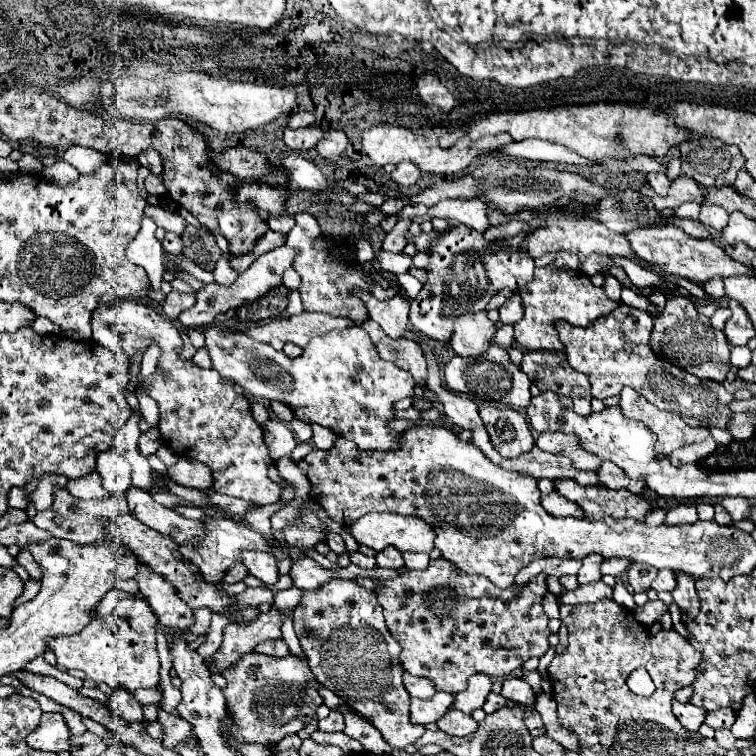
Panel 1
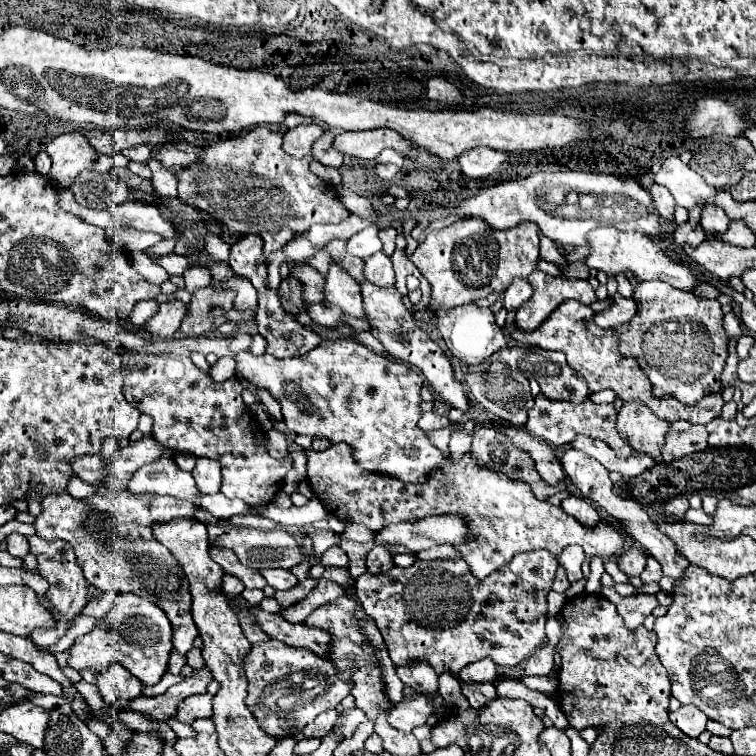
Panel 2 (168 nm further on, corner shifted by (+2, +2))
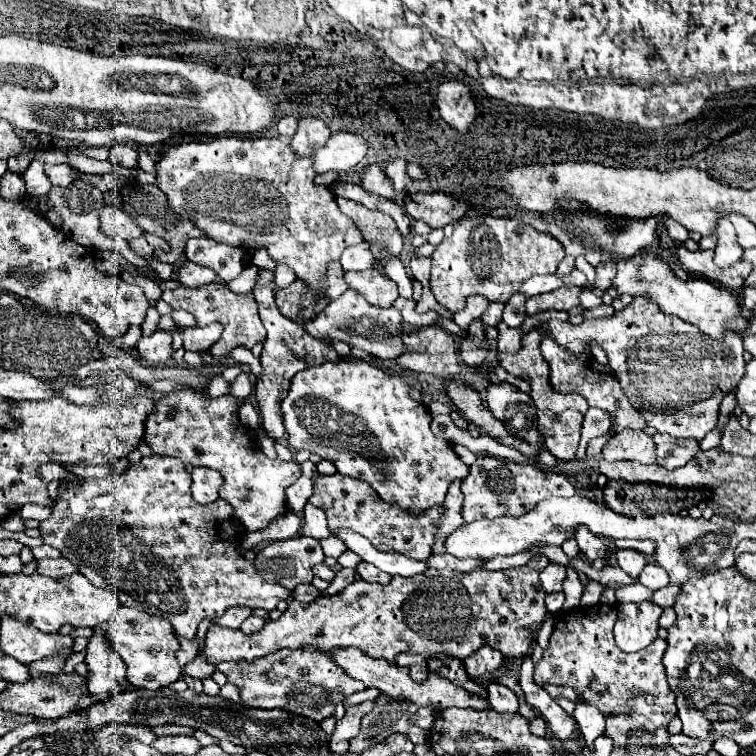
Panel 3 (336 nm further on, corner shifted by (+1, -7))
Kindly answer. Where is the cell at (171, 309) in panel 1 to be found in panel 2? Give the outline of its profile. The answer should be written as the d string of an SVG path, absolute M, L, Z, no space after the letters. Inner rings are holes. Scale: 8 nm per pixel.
M182 301L160 303L158 313L150 321L146 321L144 331L158 335L158 337L172 337L178 331L184 313L186 313L186 307Z

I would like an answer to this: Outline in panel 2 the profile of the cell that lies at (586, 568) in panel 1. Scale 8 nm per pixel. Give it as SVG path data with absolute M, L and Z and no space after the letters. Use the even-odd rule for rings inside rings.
M566 547L558 555L558 563L566 571L566 577L570 583L582 579L582 569L580 569L582 561L584 561L584 551L580 547Z

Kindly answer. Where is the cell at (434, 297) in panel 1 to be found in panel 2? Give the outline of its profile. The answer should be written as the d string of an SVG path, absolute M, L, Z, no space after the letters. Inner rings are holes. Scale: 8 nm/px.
M464 217L444 229L432 231L412 253L412 261L432 285L430 309L450 309L490 293L504 293L514 277L528 277L536 269L538 259L538 225L521 223L514 229L498 230L480 217Z

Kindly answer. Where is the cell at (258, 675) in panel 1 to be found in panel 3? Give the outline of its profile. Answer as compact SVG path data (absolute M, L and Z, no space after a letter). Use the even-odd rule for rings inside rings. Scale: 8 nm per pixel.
M277 650L275 654L267 654L267 658L257 658L255 662L221 662L217 664L217 670L221 670L231 684L235 684L241 692L241 704L247 708L279 708L279 710L291 710L293 714L303 714L303 718L311 718L315 722L321 722L335 714L335 706L343 702L343 692L351 696L353 692L365 690L363 682L353 680L347 676L327 654L317 652L303 652L303 650Z

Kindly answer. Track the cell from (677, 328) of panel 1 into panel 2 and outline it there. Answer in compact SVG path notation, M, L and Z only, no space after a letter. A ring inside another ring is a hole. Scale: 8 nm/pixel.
M660 281L636 285L632 299L638 307L636 315L628 323L614 327L614 333L620 337L618 351L622 357L634 357L638 361L652 383L654 397L674 397L684 405L696 405L702 397L722 391L720 373L728 357L722 305L716 299L682 293ZM678 365L690 365L694 369L694 381L670 381L670 377L662 377L662 369L678 369Z

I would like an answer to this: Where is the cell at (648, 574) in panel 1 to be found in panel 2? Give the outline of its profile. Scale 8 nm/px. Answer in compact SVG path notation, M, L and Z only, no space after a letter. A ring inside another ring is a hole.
M630 545L628 549L624 549L620 555L618 555L618 567L626 573L626 575L640 575L642 569L646 567L646 551L642 547L636 547L636 545Z

